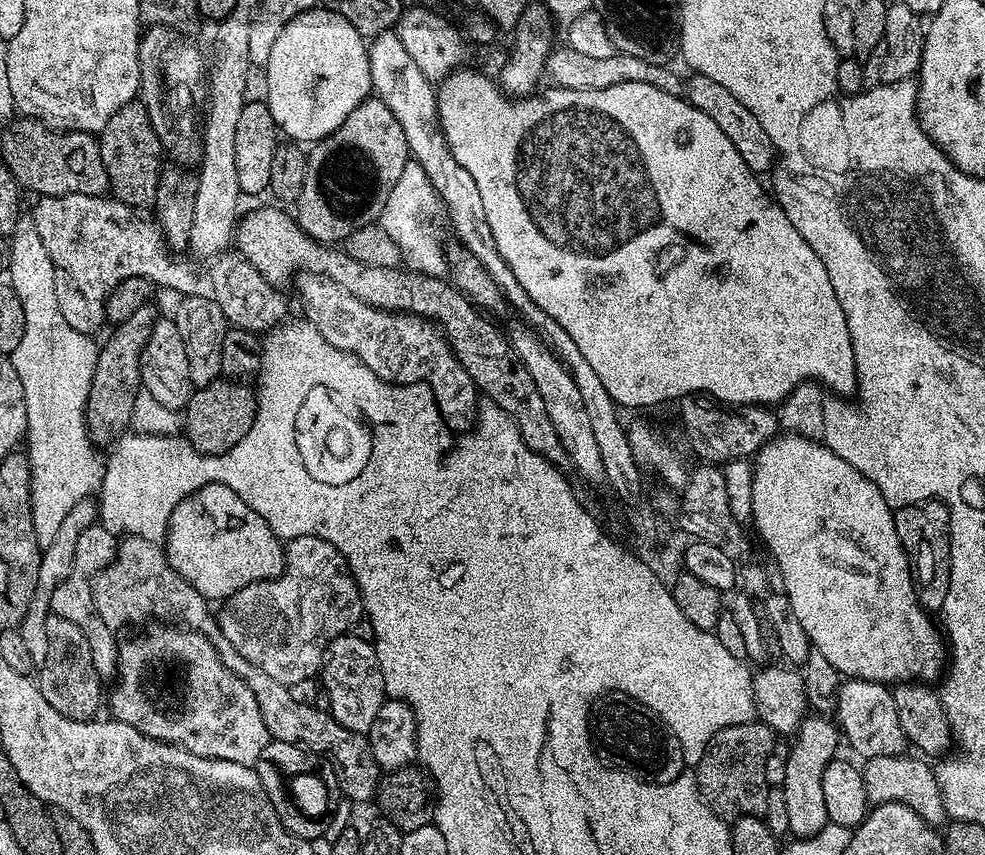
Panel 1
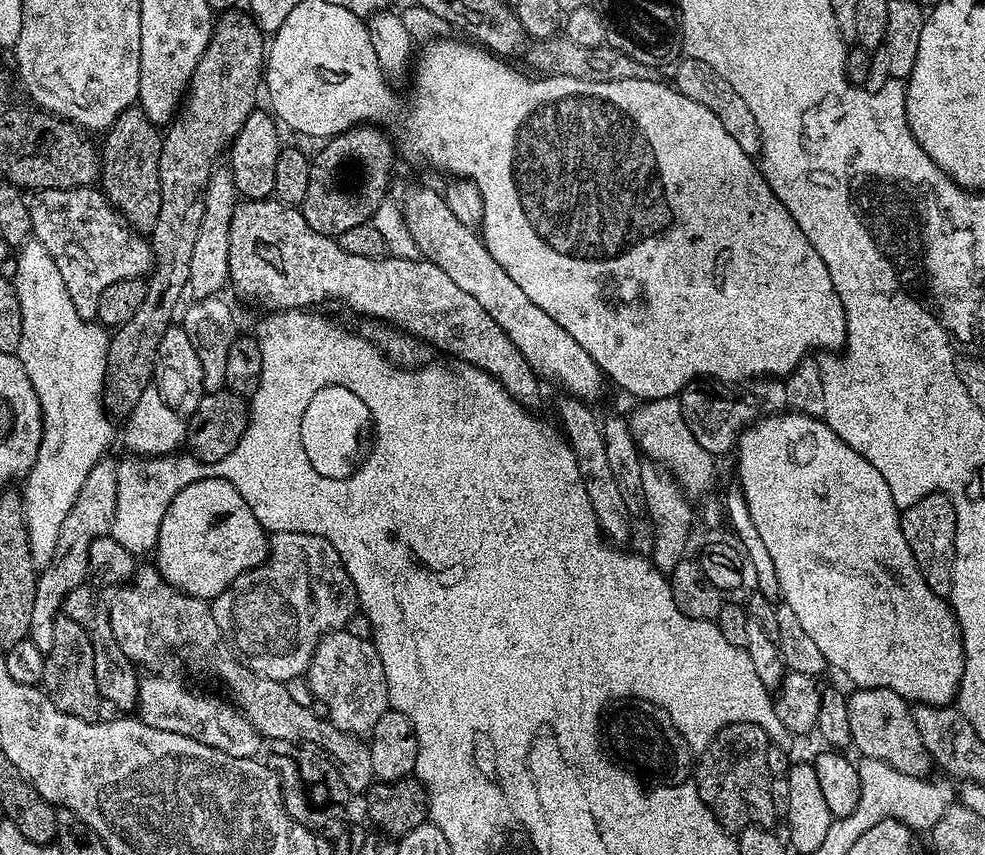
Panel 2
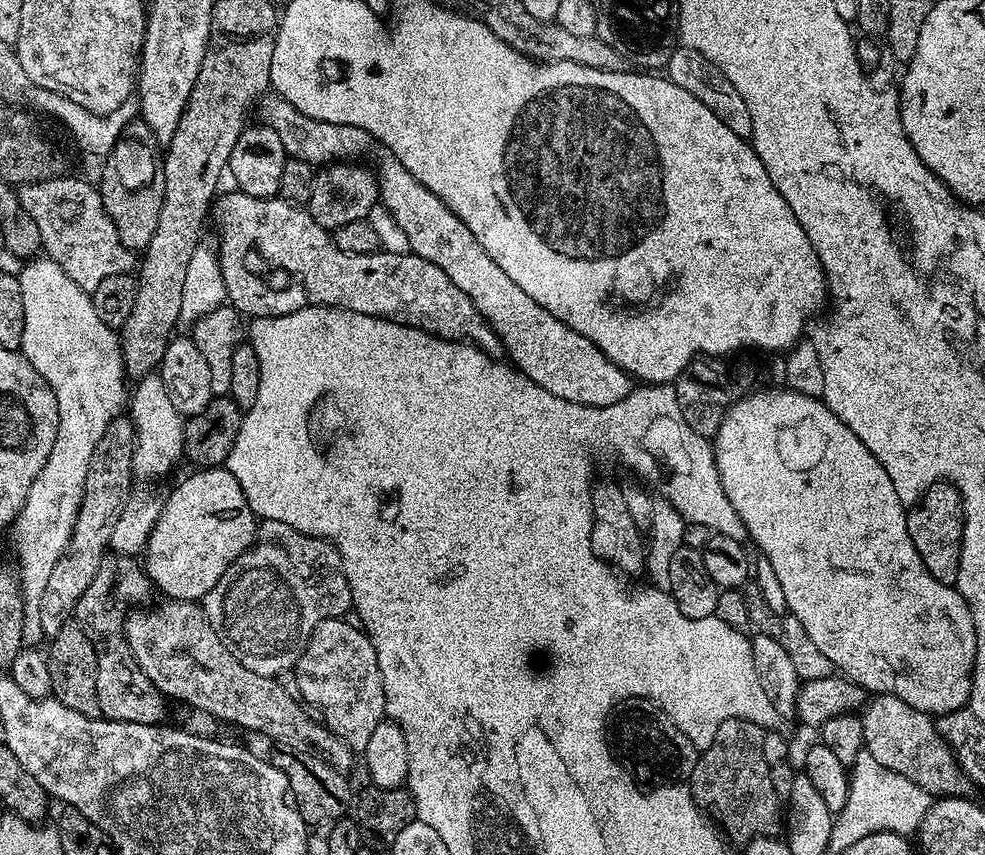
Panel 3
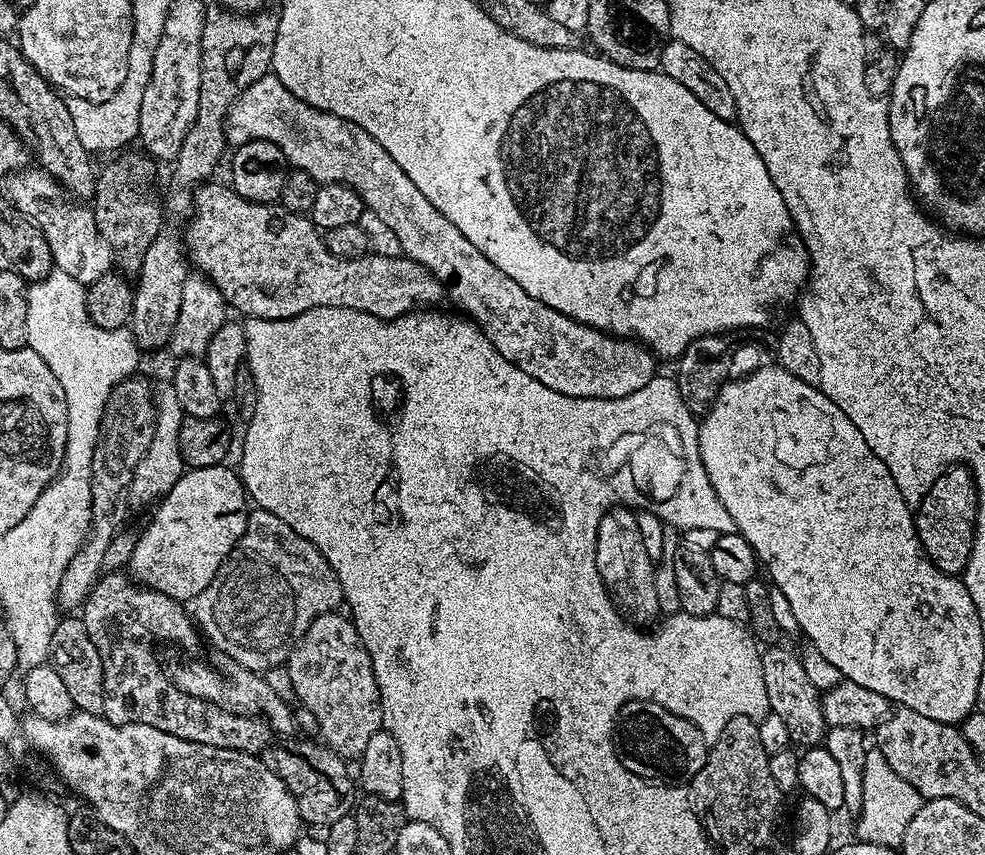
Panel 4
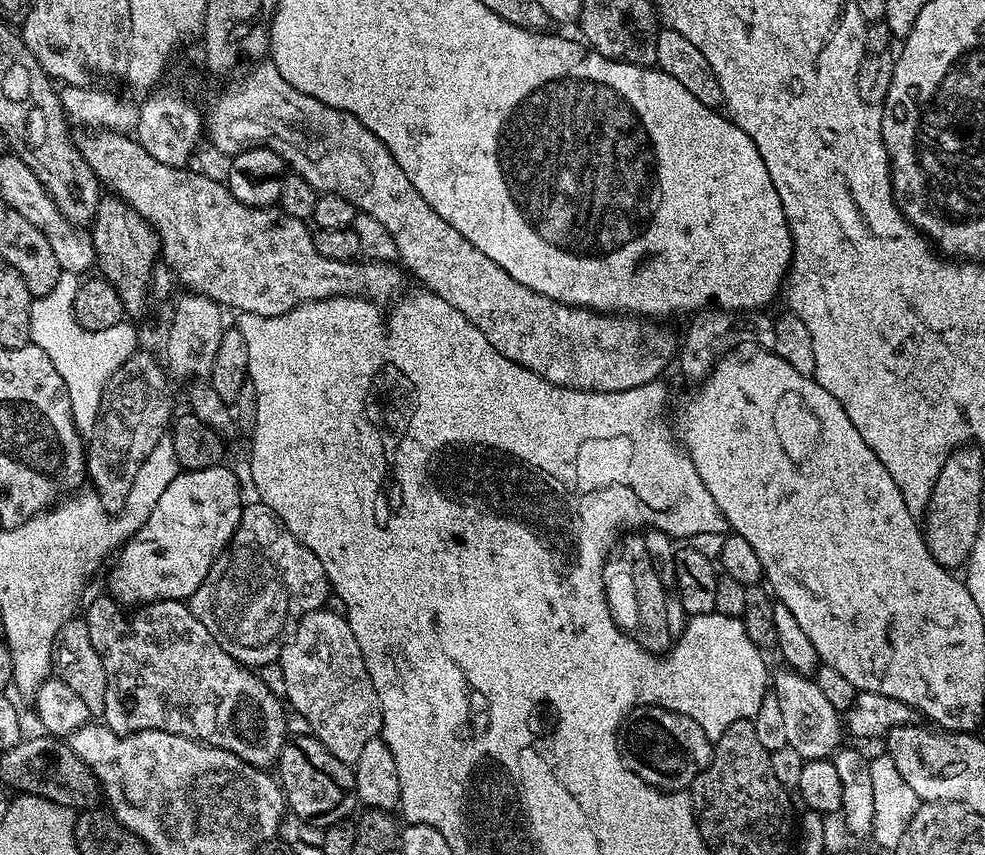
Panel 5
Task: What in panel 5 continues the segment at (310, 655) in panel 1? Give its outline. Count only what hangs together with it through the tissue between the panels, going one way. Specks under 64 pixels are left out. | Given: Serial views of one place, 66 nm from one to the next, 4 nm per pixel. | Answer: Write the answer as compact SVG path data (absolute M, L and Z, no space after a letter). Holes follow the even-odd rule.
M253 502L245 507L236 533L214 566L210 566L210 574L206 574L202 586L194 590L186 603L194 618L198 618L198 622L214 634L218 646L222 646L226 654L245 666L257 666L268 664L271 660L272 663L279 661L280 651L295 634L302 617L325 607L329 603L328 596L330 600L328 575L326 570L322 570L322 562L318 562L316 555L288 532L283 522L265 504Z

